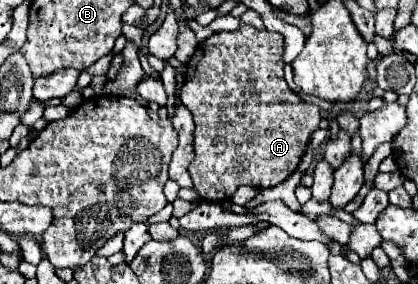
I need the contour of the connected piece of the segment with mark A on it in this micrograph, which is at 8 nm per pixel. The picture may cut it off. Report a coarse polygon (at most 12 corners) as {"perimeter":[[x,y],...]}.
{"perimeter":[[283,36],[201,42],[181,102],[189,174],[225,202],[289,178],[319,108],[283,78]]}

